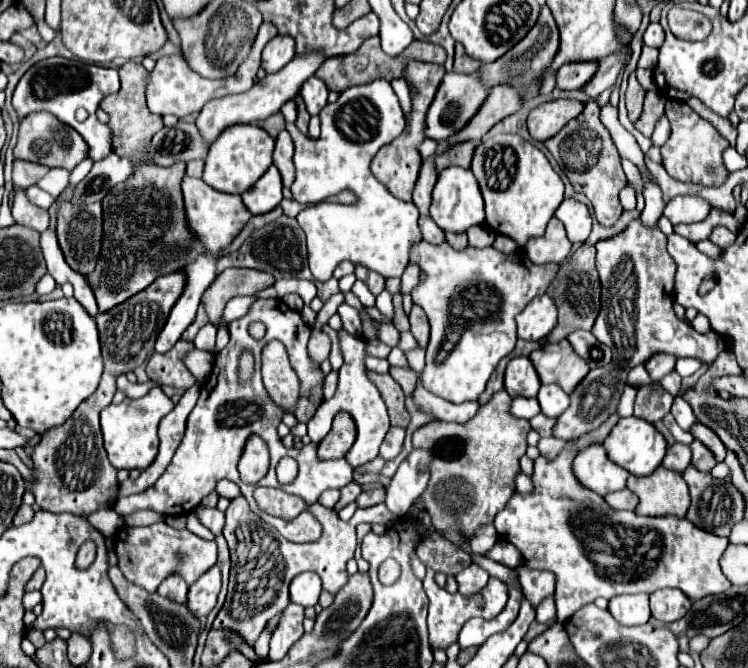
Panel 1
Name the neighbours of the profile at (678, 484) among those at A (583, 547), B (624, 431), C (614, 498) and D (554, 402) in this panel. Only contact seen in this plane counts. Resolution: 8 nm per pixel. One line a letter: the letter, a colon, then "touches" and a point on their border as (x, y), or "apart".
A: touches (658, 515)
B: touches (645, 475)
C: touches (635, 495)
D: apart

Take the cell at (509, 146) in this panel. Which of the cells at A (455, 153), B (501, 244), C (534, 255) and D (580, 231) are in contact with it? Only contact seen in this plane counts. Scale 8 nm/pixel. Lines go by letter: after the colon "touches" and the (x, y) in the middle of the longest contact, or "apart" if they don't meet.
A: touches (471, 154)
B: touches (510, 237)
C: touches (539, 235)
D: touches (557, 207)

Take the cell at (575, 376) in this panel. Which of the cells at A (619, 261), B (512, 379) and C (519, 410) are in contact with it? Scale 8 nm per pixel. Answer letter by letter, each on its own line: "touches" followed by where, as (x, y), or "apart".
A: touches (579, 382)
B: touches (535, 370)
C: apart

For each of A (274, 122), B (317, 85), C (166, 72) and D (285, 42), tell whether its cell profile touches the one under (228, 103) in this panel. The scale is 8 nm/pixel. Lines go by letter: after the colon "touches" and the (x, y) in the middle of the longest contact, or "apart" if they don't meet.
A: touches (267, 117)
B: touches (303, 83)
C: touches (228, 94)
D: touches (282, 67)

